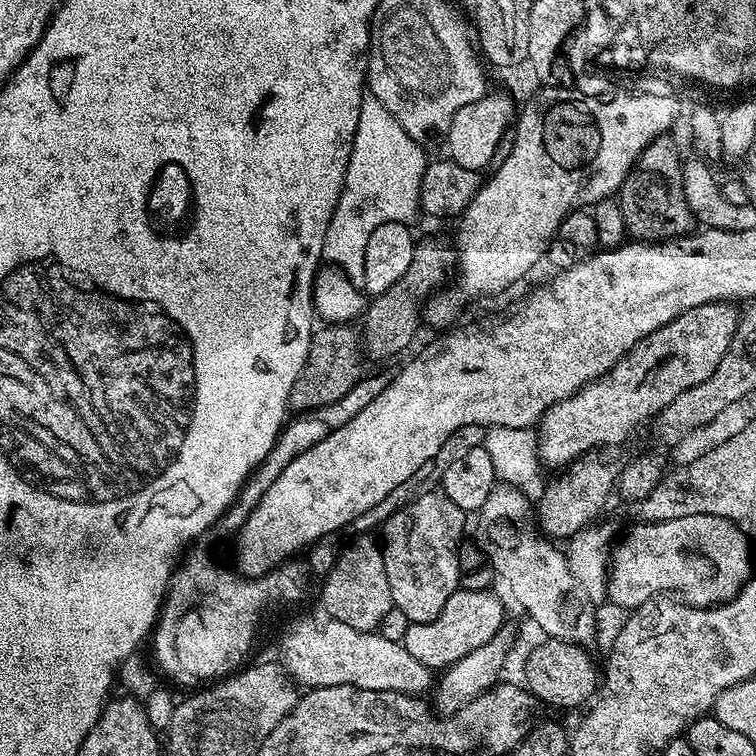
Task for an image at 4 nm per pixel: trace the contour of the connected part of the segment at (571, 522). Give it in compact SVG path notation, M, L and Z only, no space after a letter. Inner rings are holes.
M589 454L570 464L560 475L554 479L542 494L536 506L537 523L541 531L551 539L569 539L578 531L587 528L605 506L616 484L616 470L594 454Z

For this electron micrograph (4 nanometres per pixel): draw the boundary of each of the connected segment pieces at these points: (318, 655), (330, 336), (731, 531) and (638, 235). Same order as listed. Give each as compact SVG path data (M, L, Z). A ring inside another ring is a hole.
M300 616L290 621L280 636L280 648L284 651L284 671L297 685L305 684L303 687L308 690L349 684L362 690L394 690L420 696L434 684L433 669L422 666L401 641L386 638L376 630L359 632L354 626L331 618L320 621L312 616Z
M351 323L320 326L313 331L310 350L304 358L304 365L288 395L288 407L296 414L312 414L317 410L328 408L332 402L337 402L352 387L362 379L360 373L360 356L362 357L362 336L356 332Z
M686 514L686 518L633 525L612 548L607 574L607 599L620 608L643 608L657 594L675 594L693 608L711 608L733 600L750 579L749 537L726 518Z
M671 135L654 138L636 160L636 164L622 182L618 203L624 219L624 231L633 241L655 244L689 235L698 221L688 209L684 198L682 159Z

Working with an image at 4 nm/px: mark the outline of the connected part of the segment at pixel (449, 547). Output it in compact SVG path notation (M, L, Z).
M443 490L435 491L413 495L382 525L382 547L392 607L402 610L414 624L438 618L450 594L462 584L462 567L456 551L460 548L460 539L466 536L466 513L450 502Z

